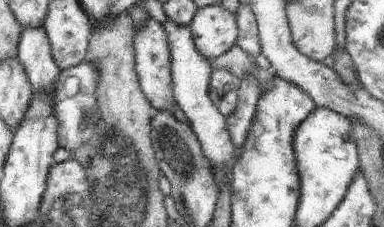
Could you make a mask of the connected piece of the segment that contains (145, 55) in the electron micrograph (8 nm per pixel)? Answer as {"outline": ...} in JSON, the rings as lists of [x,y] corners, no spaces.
{"outline":[[[150,17],[144,29],[136,30],[135,48],[137,70],[150,103],[153,103],[156,110],[174,113],[174,107],[178,105],[178,99],[174,93],[174,72],[172,71],[174,61],[172,61],[172,47],[170,47],[168,31],[164,24]]]}

